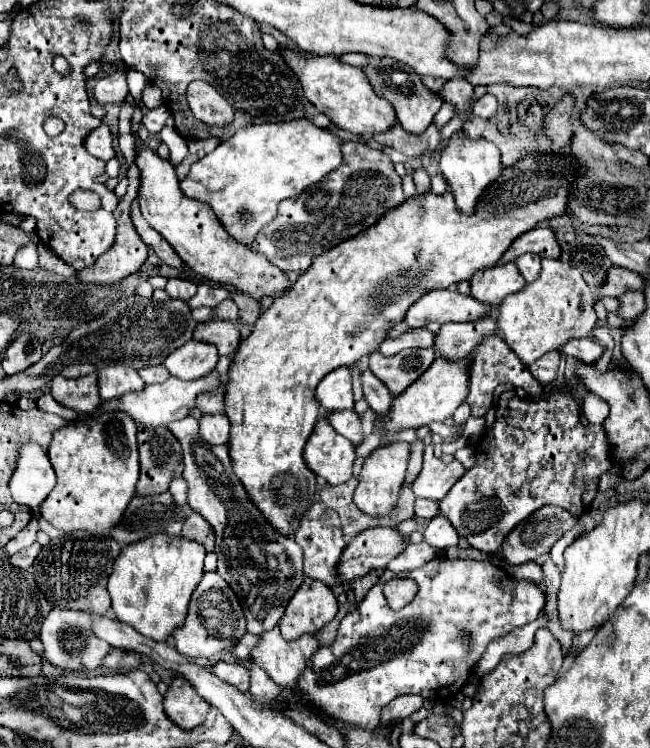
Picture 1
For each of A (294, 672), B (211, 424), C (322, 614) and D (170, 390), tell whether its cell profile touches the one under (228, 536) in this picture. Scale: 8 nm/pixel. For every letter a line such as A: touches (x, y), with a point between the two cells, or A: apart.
A: touches (268, 630)
B: touches (205, 441)
C: touches (289, 600)
D: touches (177, 420)

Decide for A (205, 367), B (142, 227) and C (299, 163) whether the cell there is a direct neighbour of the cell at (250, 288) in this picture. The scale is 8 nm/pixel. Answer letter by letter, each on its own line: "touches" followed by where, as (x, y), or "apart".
A: apart
B: touches (159, 233)
C: touches (215, 214)

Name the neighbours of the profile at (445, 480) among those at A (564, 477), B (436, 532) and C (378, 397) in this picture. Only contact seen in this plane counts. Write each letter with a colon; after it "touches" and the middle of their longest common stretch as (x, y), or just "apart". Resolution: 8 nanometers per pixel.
A: touches (453, 485)
B: apart
C: apart

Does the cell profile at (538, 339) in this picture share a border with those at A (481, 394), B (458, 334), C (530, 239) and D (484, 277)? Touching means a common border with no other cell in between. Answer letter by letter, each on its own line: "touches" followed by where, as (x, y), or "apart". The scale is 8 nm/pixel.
A: touches (512, 350)
B: touches (496, 325)
C: touches (550, 257)
D: touches (510, 294)

